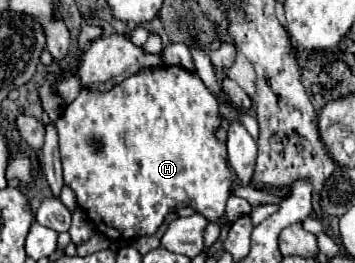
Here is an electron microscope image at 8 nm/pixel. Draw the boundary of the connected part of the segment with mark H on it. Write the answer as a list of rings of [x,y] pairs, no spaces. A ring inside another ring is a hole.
[[[159,66],[127,78],[105,94],[81,90],[55,126],[59,132],[65,186],[75,192],[77,204],[87,212],[95,230],[109,240],[119,242],[155,234],[163,218],[175,212],[177,206],[191,206],[211,222],[223,216],[233,172],[227,162],[227,148],[215,136],[221,128],[219,98],[195,72],[181,66]],[[93,138],[103,144],[97,152],[93,150]]]

